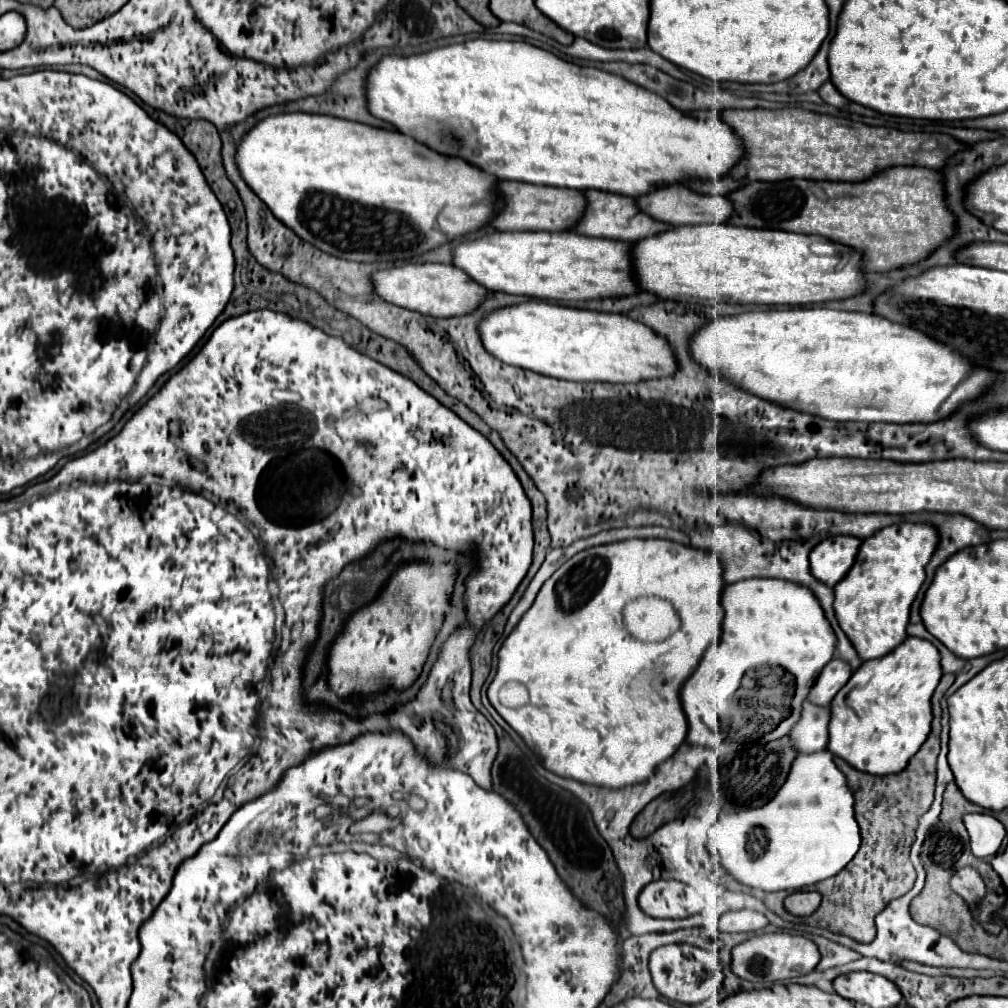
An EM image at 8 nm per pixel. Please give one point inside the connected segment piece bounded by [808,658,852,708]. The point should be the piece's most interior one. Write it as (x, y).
(836, 673)

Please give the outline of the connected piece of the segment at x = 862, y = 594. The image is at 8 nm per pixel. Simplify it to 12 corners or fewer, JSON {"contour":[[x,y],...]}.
{"contour":[[928,524],[866,538],[834,586],[860,660],[906,640],[938,544]]}

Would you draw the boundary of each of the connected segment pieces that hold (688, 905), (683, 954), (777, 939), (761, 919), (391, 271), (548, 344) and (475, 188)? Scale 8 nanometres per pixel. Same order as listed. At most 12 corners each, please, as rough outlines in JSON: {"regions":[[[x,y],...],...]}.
{"regions":[[[678,880],[650,882],[640,908],[652,918],[688,918],[704,906]],[[690,944],[656,948],[662,996],[704,1002],[724,980],[718,956]],[[788,932],[732,948],[732,972],[772,984],[812,972],[816,944]],[[732,910],[720,916],[722,932],[756,932],[768,924],[764,914]],[[450,264],[376,270],[374,292],[442,318],[468,314],[488,294]],[[544,300],[492,310],[478,336],[500,362],[626,384],[676,370],[624,314]],[[334,116],[260,120],[242,180],[312,246],[400,262],[496,178]]]}

